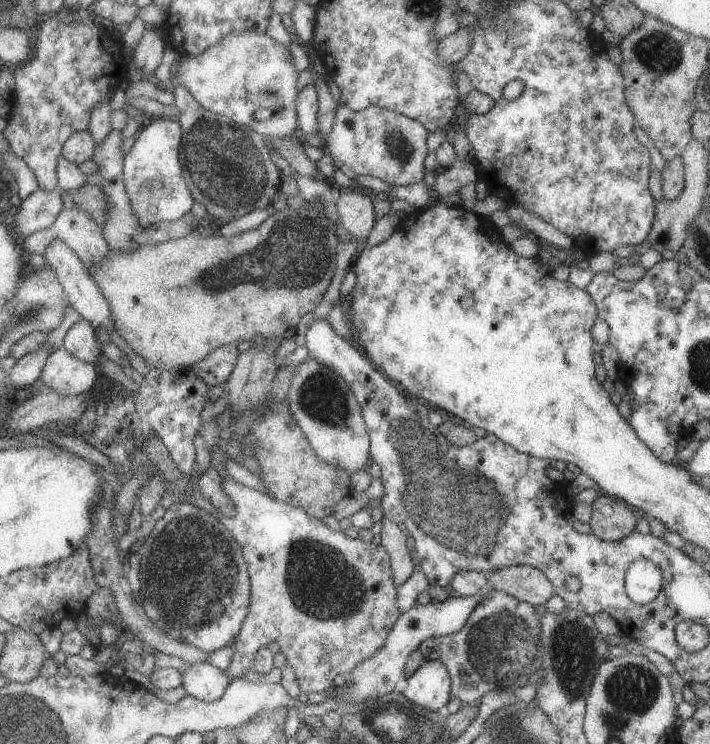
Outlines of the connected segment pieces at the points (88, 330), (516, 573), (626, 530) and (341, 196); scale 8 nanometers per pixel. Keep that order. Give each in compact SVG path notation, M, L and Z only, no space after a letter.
M81 319L70 327L65 335L63 348L76 358L95 366L102 356L96 330L86 319Z
M528 565L497 568L486 575L491 588L533 607L544 605L555 594L554 585L546 575Z
M600 493L591 505L590 528L600 540L618 542L636 530L639 514L628 503Z
M350 189L337 190L337 211L343 227L358 242L366 242L372 227L377 222L372 199L366 194Z

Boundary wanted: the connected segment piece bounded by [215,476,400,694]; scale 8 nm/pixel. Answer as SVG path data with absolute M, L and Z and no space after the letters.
M227 476L224 477L221 480L221 487L222 490L232 499L232 502L234 503L235 509L236 509L236 514L232 516L232 518L225 517L222 515L220 512L217 512L215 514L218 514L220 516L220 522L232 533L232 536L238 541L238 544L242 546L243 550L243 555L244 558L247 560L247 567L248 567L248 572L249 572L249 579L250 579L250 584L251 584L251 597L250 597L250 604L249 604L249 614L248 616L244 619L244 622L241 624L241 629L240 632L238 633L238 636L236 638L236 648L235 652L233 654L231 664L229 668L226 670L227 675L234 680L234 678L241 678L241 674L244 674L245 669L252 669L251 666L253 665L253 658L255 657L255 654L257 653L257 650L262 646L262 645L267 645L270 642L277 641L280 647L280 651L284 653L284 656L287 658L287 664L290 665L295 672L296 678L298 679L299 682L299 687L304 693L321 693L322 691L325 692L333 692L334 685L332 682L334 682L334 678L338 676L338 674L346 675L349 673L359 662L362 662L363 660L366 660L367 658L370 658L378 649L381 649L384 646L384 643L386 642L386 639L388 638L389 632L392 630L392 627L395 625L395 622L398 620L398 617L400 616L398 612L398 608L396 607L396 586L393 581L393 572L391 569L391 558L386 549L382 547L381 544L374 544L374 542L367 542L363 541L360 538L355 538L351 539L350 537L346 537L343 533L343 531L332 531L328 526L324 525L321 521L321 519L315 519L312 517L309 517L306 514L306 511L303 508L300 507L293 507L290 506L289 504L286 503L281 503L279 500L276 500L275 498L272 498L271 496L268 496L266 493L258 490L258 489L253 489L250 487L247 487L246 485L240 484L237 480L234 480L234 478Z

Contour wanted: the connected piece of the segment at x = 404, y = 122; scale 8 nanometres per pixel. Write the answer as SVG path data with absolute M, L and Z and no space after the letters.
M342 104L337 108L334 124L330 134L324 140L324 149L332 157L336 168L342 170L346 180L355 180L357 176L368 174L391 185L413 185L424 180L426 176L425 158L428 154L428 130L420 122L399 115L393 110L370 105L367 109L354 112Z

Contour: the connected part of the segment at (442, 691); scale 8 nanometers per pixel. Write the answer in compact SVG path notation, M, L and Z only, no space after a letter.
M428 657L414 672L410 678L407 679L407 688L403 692L410 702L415 705L420 705L423 709L431 711L444 711L451 696L451 676L448 672L447 666L436 657Z

